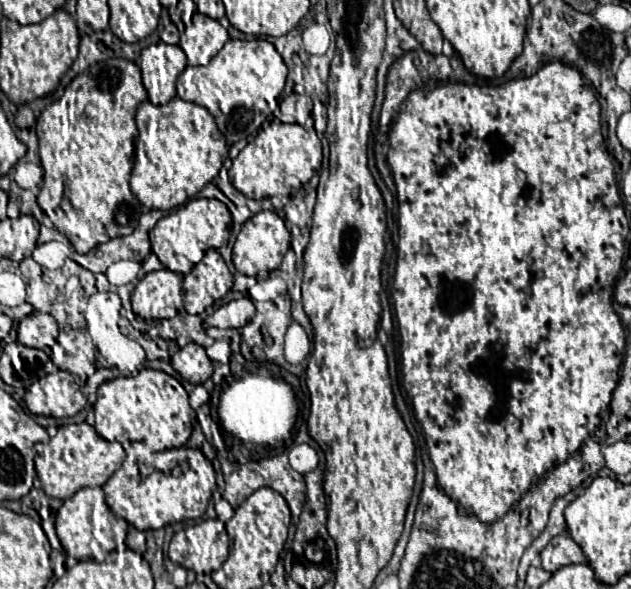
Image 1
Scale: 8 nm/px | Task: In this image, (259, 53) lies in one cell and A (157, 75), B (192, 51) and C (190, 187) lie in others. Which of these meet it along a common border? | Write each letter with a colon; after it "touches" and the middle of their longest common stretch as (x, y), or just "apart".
A: touches (176, 80)
B: touches (211, 59)
C: touches (209, 114)

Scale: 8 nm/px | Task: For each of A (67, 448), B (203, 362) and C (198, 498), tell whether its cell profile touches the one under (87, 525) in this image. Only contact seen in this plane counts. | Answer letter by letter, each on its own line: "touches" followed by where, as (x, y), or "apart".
A: touches (79, 489)
B: apart
C: touches (111, 509)

